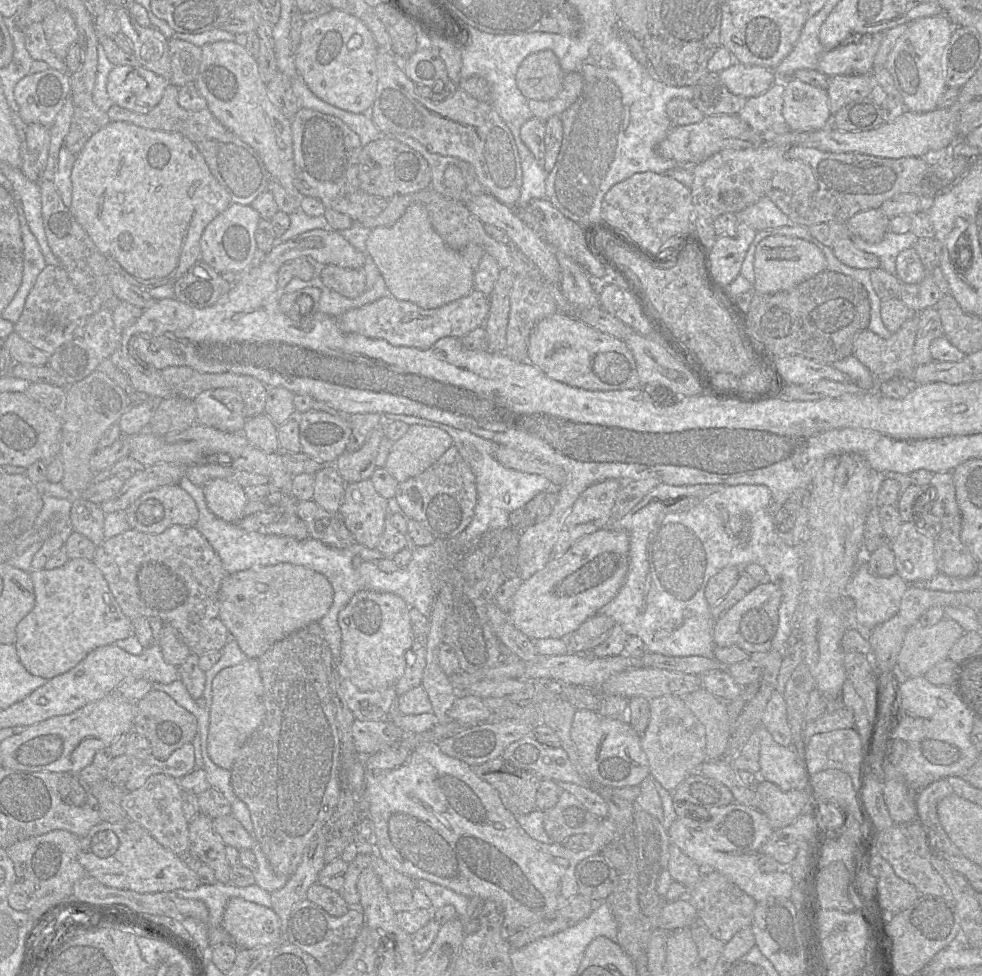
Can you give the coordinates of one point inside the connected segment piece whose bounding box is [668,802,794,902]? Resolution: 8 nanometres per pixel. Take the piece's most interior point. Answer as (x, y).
(729, 842)

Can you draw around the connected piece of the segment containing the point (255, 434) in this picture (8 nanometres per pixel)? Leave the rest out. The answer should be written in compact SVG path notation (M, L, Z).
M266 413L248 418L241 433L252 445L265 453L280 452L278 426Z

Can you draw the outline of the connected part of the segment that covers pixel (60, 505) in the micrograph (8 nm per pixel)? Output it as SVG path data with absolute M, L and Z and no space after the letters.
M43 494L43 507L38 514L34 527L49 525L53 533L67 535L71 529L70 513L73 500L55 498Z

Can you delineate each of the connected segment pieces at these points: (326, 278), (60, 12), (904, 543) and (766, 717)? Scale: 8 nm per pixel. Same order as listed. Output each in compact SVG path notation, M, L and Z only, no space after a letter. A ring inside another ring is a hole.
M327 265L319 277L327 288L349 299L357 298L366 290L363 267L350 269Z
M59 7L43 19L42 25L51 51L59 59L65 60L78 35L73 16L65 8Z
M913 522L902 523L898 536L889 542L896 573L907 584L928 581L939 573L934 539L923 534Z
M774 690L761 717L761 725L783 747L792 744L792 735L787 719L786 703L782 694Z

